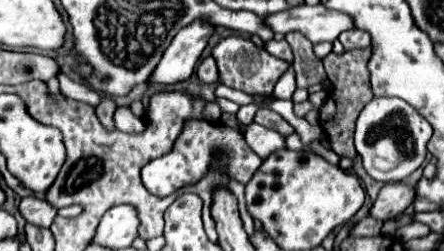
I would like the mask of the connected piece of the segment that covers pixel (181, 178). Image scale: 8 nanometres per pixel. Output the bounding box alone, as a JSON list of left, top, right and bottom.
[142,119,262,197]

